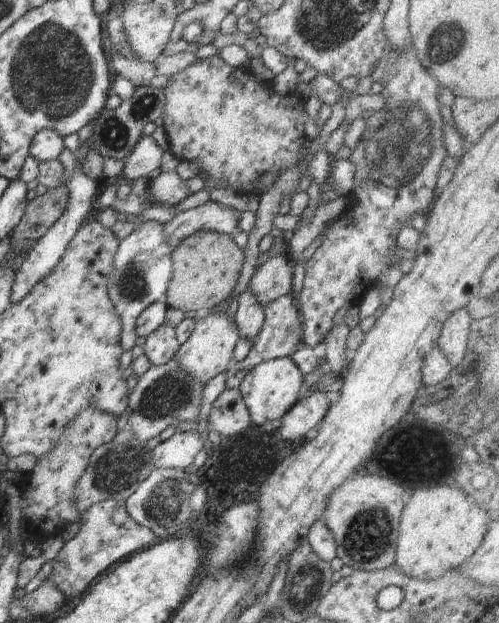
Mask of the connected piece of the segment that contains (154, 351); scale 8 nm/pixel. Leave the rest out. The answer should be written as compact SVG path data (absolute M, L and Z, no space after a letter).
M163 324L156 332L146 336L143 345L144 354L152 366L162 366L169 363L181 347L176 340L176 326Z

